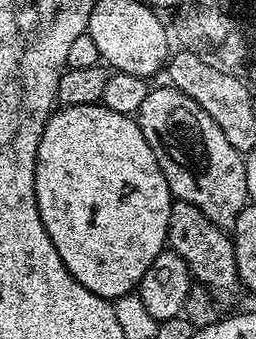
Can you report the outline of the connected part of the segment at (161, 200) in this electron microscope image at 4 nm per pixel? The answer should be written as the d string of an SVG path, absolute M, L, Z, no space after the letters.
M81 105L80 107L59 108L50 114L44 127L44 135L40 139L40 147L36 155L36 203L40 211L40 219L44 223L44 231L48 231L48 239L52 239L52 247L60 251L60 259L64 259L64 267L88 291L107 299L123 297L126 293L137 290L140 279L144 279L144 271L152 267L152 259L167 248L166 232L168 231L168 215L172 204L172 194L164 175L160 171L160 163L156 163L156 155L152 155L152 147L148 147L148 139L144 139L144 131L140 131L137 120L129 113L117 113L107 105Z

